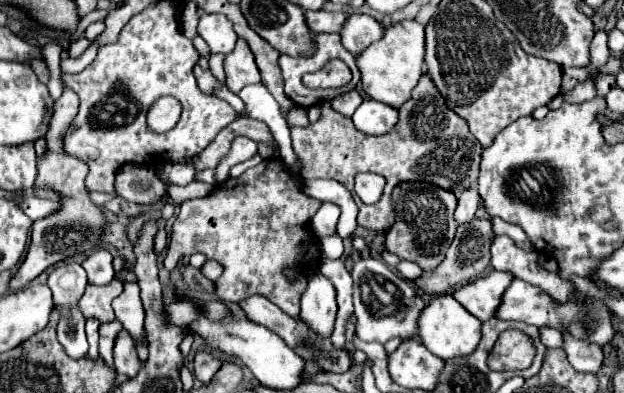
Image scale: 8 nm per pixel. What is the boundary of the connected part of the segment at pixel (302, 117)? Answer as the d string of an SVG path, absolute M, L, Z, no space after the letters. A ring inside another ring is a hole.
M294 105L286 113L286 121L288 121L288 127L306 127L306 125L310 125L307 108Z

